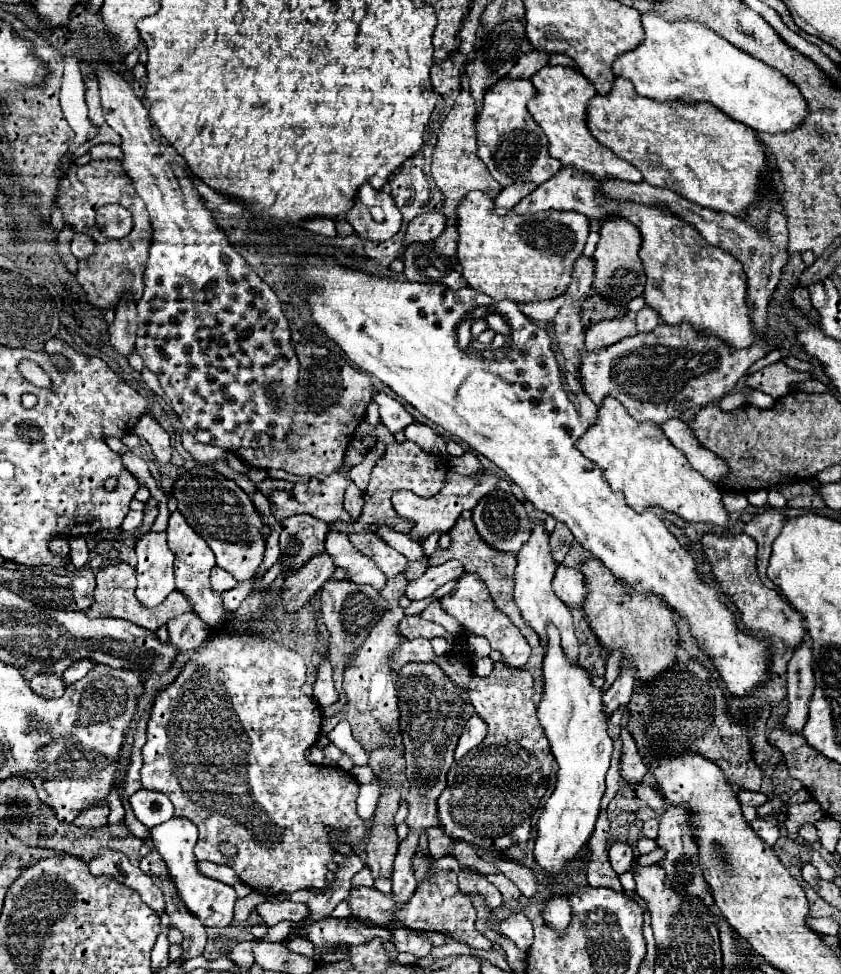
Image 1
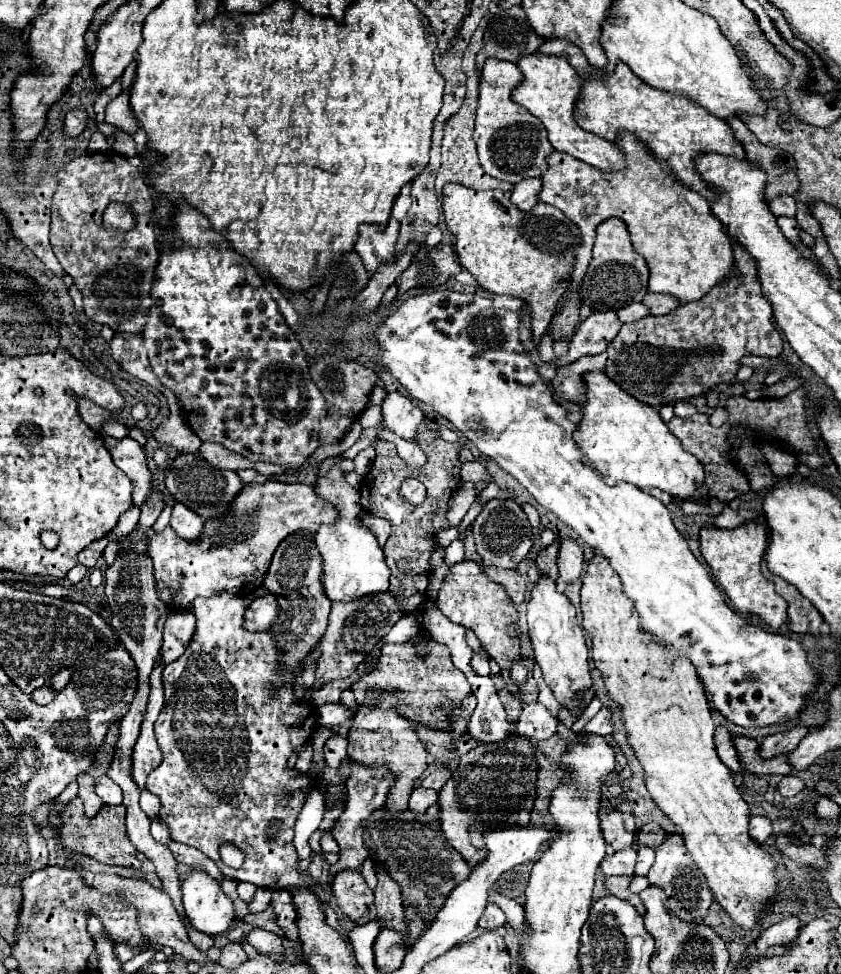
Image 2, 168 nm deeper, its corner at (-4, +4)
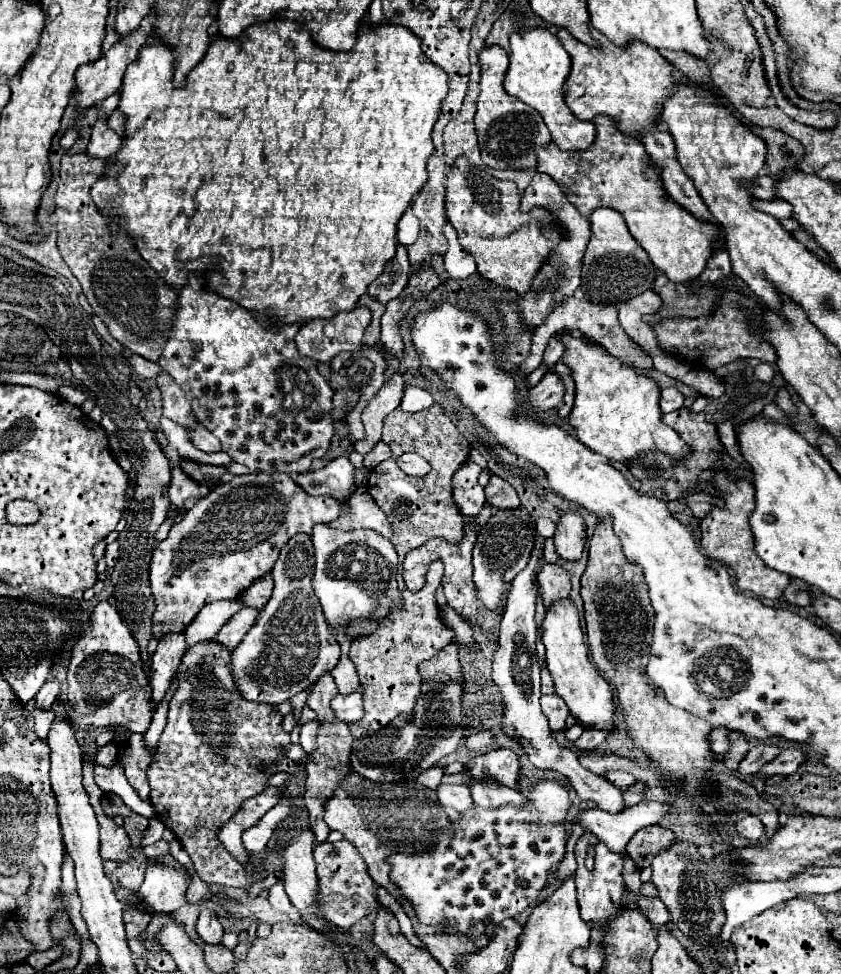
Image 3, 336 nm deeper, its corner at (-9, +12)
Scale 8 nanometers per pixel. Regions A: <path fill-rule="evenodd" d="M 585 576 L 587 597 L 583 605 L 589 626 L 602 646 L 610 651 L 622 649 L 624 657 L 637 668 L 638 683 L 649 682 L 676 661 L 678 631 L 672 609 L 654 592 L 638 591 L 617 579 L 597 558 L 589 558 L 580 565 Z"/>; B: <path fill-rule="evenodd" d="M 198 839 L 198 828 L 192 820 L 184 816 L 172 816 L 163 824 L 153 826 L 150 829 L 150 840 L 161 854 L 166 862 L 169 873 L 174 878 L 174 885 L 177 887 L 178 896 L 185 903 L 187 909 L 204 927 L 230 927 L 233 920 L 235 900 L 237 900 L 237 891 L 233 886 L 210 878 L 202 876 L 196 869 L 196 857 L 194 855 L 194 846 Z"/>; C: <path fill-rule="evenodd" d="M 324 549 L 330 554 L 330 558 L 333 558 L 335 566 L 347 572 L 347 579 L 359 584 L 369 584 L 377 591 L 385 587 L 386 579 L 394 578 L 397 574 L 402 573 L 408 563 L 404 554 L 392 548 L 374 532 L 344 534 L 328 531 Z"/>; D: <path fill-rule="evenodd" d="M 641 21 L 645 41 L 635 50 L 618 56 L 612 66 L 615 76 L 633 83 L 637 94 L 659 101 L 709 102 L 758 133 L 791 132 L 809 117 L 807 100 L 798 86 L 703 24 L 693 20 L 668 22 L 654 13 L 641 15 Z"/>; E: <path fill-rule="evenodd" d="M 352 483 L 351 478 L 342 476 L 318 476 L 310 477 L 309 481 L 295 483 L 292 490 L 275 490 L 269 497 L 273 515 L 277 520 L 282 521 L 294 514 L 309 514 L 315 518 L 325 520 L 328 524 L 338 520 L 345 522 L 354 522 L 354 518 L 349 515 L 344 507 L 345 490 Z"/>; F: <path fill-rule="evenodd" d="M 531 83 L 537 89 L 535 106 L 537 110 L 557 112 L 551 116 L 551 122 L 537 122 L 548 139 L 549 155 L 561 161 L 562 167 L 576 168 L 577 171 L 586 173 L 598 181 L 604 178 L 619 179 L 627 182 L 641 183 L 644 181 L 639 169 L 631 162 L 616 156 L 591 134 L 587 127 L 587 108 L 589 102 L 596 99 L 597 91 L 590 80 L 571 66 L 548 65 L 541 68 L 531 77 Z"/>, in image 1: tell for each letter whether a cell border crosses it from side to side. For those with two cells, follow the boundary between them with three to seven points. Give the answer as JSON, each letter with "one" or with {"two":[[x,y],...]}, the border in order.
{"A":"one","B":"one","C":{"two":[[348,534],[348,540],[363,555],[366,555],[386,578]]},"D":"one","E":"one","F":"one"}

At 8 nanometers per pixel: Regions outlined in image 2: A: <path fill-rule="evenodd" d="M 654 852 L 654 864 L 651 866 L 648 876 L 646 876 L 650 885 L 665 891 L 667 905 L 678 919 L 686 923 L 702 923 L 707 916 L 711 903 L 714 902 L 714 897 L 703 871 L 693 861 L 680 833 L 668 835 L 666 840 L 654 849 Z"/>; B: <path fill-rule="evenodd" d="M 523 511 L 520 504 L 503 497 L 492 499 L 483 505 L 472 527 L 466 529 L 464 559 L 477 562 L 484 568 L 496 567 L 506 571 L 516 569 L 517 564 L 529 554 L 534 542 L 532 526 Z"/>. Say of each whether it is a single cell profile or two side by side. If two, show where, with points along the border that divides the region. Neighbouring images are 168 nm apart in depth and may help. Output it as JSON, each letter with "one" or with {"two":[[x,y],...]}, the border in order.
{"A":"one","B":{"two":[[471,528],[475,551],[480,557],[482,564]]}}

